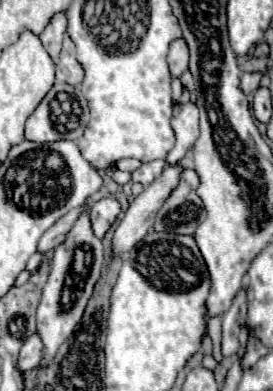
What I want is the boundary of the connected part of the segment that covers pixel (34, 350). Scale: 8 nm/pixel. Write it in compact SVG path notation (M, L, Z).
M34 333L32 337L26 339L26 343L20 349L20 357L18 357L18 367L22 373L32 371L40 365L40 357L42 357L42 341L40 337Z

